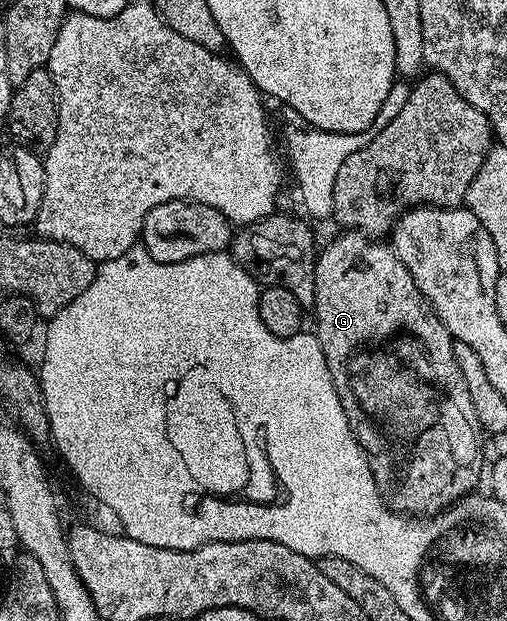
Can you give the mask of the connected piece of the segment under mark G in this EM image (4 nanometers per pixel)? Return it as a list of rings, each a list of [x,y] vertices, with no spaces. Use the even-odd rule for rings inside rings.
[[[352,230],[341,235],[345,236],[335,237],[322,252],[320,249],[315,256],[313,308],[315,313],[317,312],[316,338],[327,358],[327,370],[331,370],[331,378],[339,394],[339,402],[343,406],[345,417],[349,420],[349,429],[353,432],[358,446],[365,452],[365,457],[374,460],[373,469],[377,473],[382,491],[397,508],[408,508],[410,511],[434,509],[436,505],[449,500],[452,496],[457,496],[462,489],[469,487],[470,480],[473,480],[473,466],[479,461],[479,437],[477,438],[479,425],[475,418],[475,410],[471,406],[471,394],[467,394],[467,382],[463,382],[463,374],[459,374],[459,366],[455,362],[454,339],[443,326],[443,322],[433,313],[433,307],[425,301],[425,295],[419,290],[419,286],[415,286],[415,278],[411,278],[407,266],[403,266],[403,262],[388,243]]]

